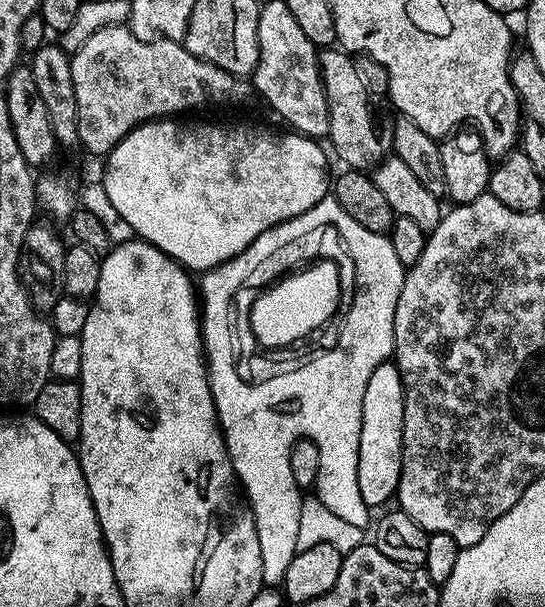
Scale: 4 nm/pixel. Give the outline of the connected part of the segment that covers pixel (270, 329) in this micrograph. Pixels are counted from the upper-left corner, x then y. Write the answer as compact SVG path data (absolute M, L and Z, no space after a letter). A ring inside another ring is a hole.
M326 259L318 260L266 288L251 304L250 327L262 347L283 347L309 333L314 334L340 308L340 281L337 265Z

